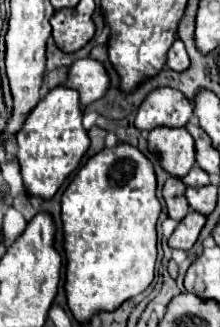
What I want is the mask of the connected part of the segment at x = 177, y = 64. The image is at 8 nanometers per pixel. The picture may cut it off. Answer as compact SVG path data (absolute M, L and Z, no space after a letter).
M176 40L168 52L168 66L174 70L174 72L184 72L186 66L190 66L190 58L184 50L184 44L180 40Z

